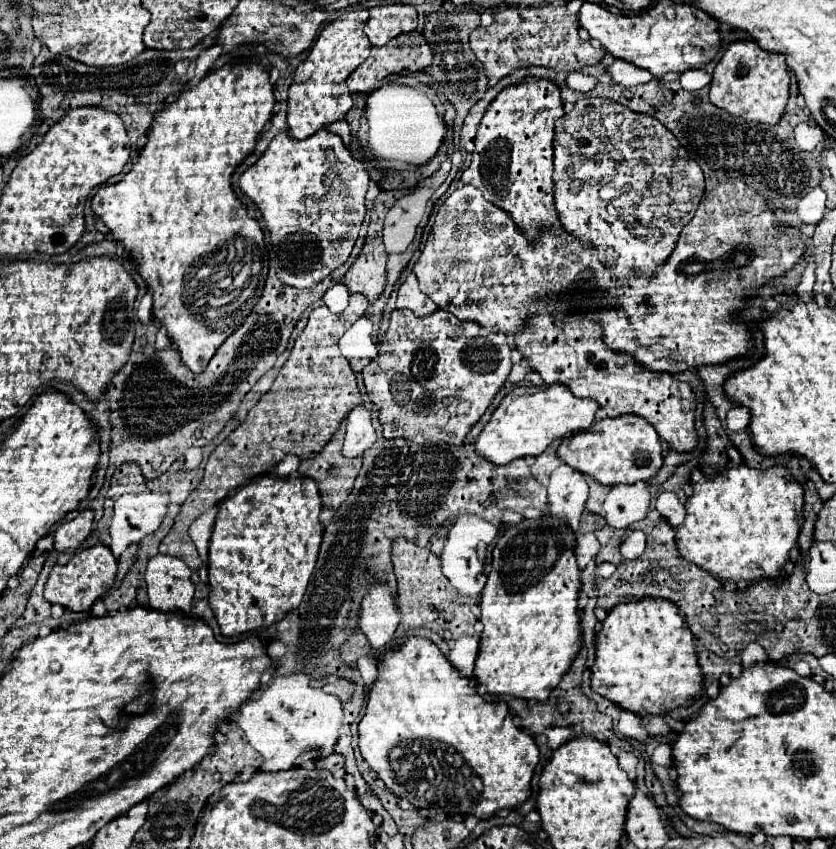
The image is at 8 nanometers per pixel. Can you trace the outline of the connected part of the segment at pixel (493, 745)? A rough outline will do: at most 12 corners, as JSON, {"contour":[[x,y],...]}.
{"contour":[[431,639],[379,663],[359,751],[391,793],[489,819],[533,737]]}

